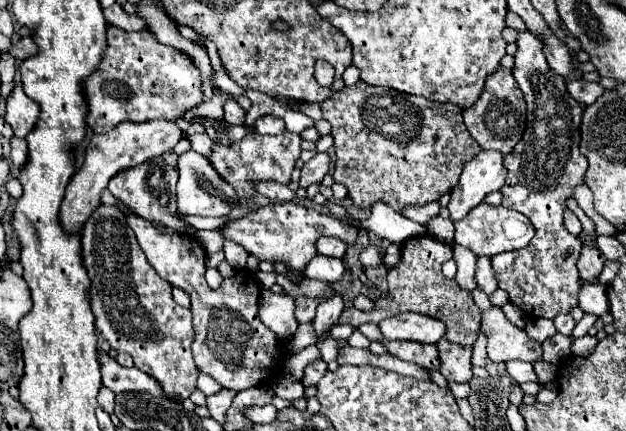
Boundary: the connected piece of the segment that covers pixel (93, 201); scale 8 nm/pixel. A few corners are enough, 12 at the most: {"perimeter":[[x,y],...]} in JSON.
{"perimeter":[[175,122],[95,134],[65,188],[59,222],[81,232],[109,180],[183,138]]}

